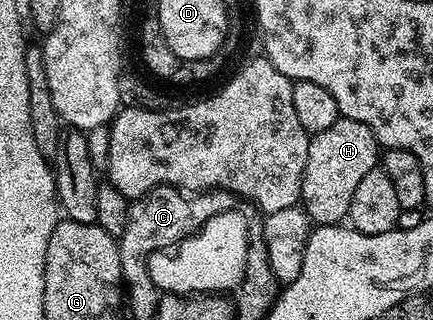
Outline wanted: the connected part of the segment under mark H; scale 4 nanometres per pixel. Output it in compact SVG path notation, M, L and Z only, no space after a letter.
M339 117L332 128L313 135L308 144L308 164L304 164L300 205L311 223L339 225L347 217L355 189L368 172L379 165L380 147L372 128L360 120Z

